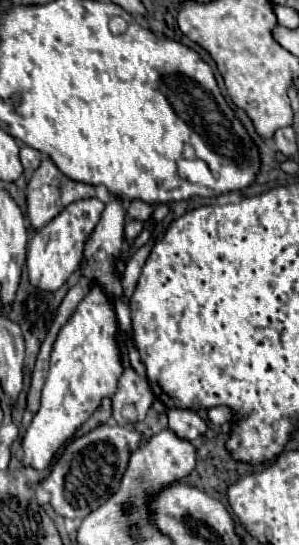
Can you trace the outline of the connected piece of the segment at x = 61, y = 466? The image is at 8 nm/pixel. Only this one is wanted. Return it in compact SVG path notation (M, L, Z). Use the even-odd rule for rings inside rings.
M100 424L82 438L66 446L50 476L42 480L42 488L52 496L52 508L64 518L84 518L102 506L110 494L118 492L120 480L128 468L128 458L142 444L142 432L118 424Z

